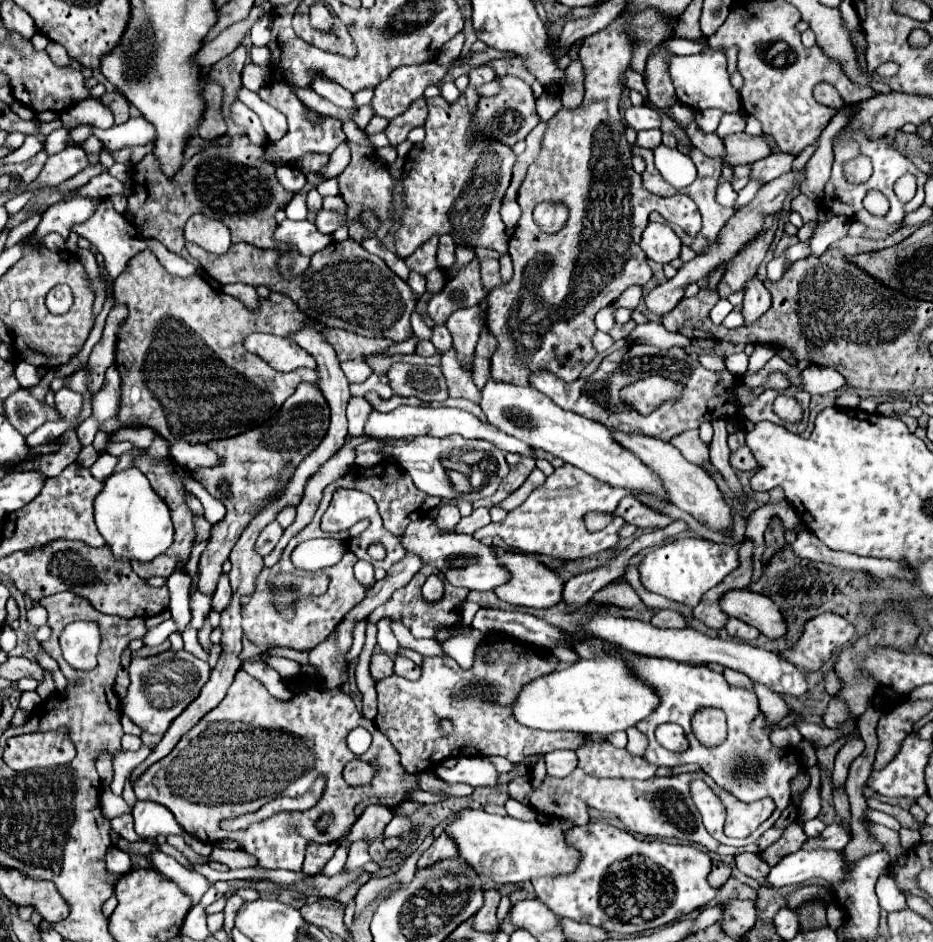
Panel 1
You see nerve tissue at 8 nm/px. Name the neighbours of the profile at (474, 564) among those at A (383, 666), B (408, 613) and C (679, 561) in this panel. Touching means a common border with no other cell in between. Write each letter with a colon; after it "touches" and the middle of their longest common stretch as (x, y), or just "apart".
A: apart
B: touches (446, 579)
C: apart

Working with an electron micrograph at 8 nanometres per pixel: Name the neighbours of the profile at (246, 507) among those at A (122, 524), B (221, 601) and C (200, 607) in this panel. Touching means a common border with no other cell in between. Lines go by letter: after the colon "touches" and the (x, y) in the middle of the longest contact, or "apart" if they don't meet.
A: apart
B: touches (217, 583)
C: touches (202, 592)

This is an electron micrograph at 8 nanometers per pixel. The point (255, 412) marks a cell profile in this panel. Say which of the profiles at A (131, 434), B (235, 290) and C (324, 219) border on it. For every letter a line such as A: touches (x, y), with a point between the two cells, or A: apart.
A: touches (148, 427)
B: touches (238, 298)
C: apart

